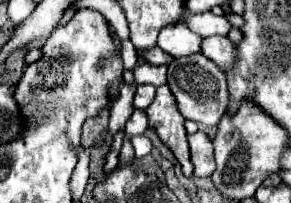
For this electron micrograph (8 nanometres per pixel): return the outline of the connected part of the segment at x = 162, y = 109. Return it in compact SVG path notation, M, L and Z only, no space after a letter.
M169 85L157 87L155 101L147 107L147 117L149 117L149 125L157 129L157 135L161 137L161 141L173 151L173 155L181 163L185 177L193 177L187 133L183 127L185 119L175 105L175 97L173 97Z

